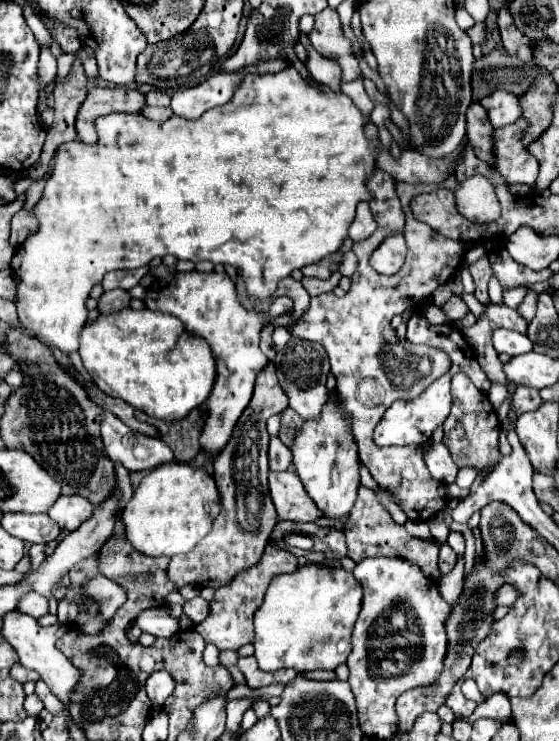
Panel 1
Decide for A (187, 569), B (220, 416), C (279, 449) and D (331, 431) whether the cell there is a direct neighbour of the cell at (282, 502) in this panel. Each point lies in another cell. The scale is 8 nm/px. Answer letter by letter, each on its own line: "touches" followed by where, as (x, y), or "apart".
A: touches (271, 497)
B: apart
C: touches (281, 470)
D: touches (306, 492)

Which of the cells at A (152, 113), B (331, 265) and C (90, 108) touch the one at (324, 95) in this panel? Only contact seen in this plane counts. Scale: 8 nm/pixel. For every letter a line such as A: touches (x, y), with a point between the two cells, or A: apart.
A: touches (155, 120)
B: touches (318, 260)
C: touches (96, 130)

